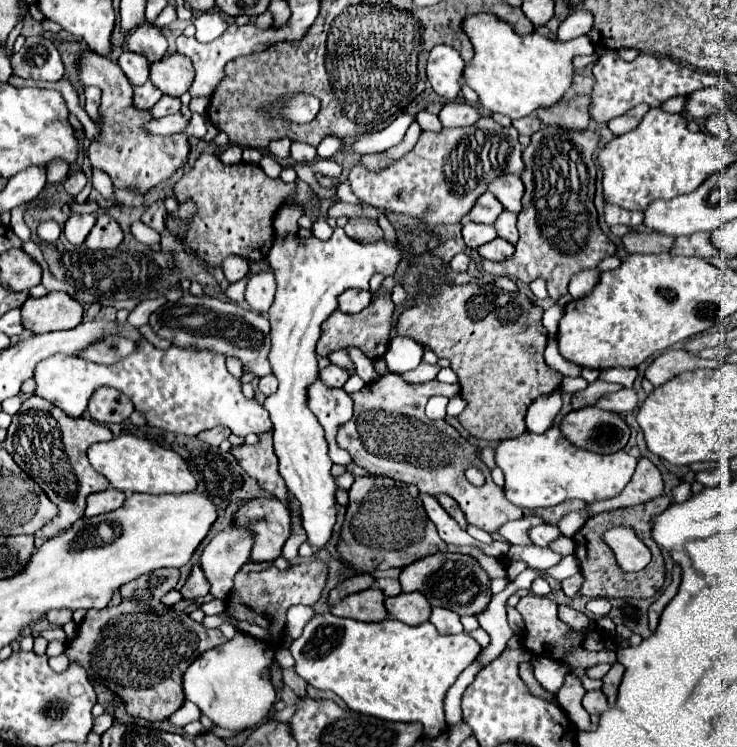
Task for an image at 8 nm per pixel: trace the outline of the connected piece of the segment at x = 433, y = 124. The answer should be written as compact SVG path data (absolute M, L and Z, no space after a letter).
M426 110L420 111L416 115L416 118L422 130L439 132L442 129L442 124L438 116L431 114Z

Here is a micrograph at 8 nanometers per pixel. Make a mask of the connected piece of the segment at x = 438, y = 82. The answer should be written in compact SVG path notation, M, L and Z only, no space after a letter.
M435 46L429 52L427 74L435 94L445 96L447 100L455 100L461 90L461 74L465 62L459 52L451 46Z

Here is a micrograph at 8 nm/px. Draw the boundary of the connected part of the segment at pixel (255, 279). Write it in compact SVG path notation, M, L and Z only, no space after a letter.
M271 266L247 278L245 300L255 312L261 312L261 314L267 312L273 302L273 296L275 296L275 276Z

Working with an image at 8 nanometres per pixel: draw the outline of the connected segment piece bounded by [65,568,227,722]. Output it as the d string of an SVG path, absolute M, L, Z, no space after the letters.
M159 568L153 570L151 574L143 574L141 578L127 582L127 586L119 588L123 598L121 604L109 606L107 610L89 610L85 620L79 624L79 636L75 636L75 640L69 642L65 650L67 658L77 660L85 668L91 680L97 680L107 688L115 690L117 696L127 704L127 712L131 716L149 722L167 720L173 712L181 708L181 704L185 702L181 680L189 664L195 658L199 658L203 652L227 642L227 638L217 628L207 630L203 628L203 624L193 622L185 612L161 604L161 596L165 596L169 590L175 588L179 576L181 574L177 568Z

